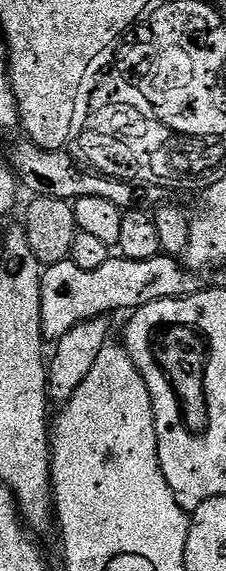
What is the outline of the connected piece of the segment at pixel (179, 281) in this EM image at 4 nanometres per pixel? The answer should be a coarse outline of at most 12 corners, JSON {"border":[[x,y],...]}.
{"border":[[163,254],[69,259],[40,278],[42,334],[193,296],[203,275]]}

